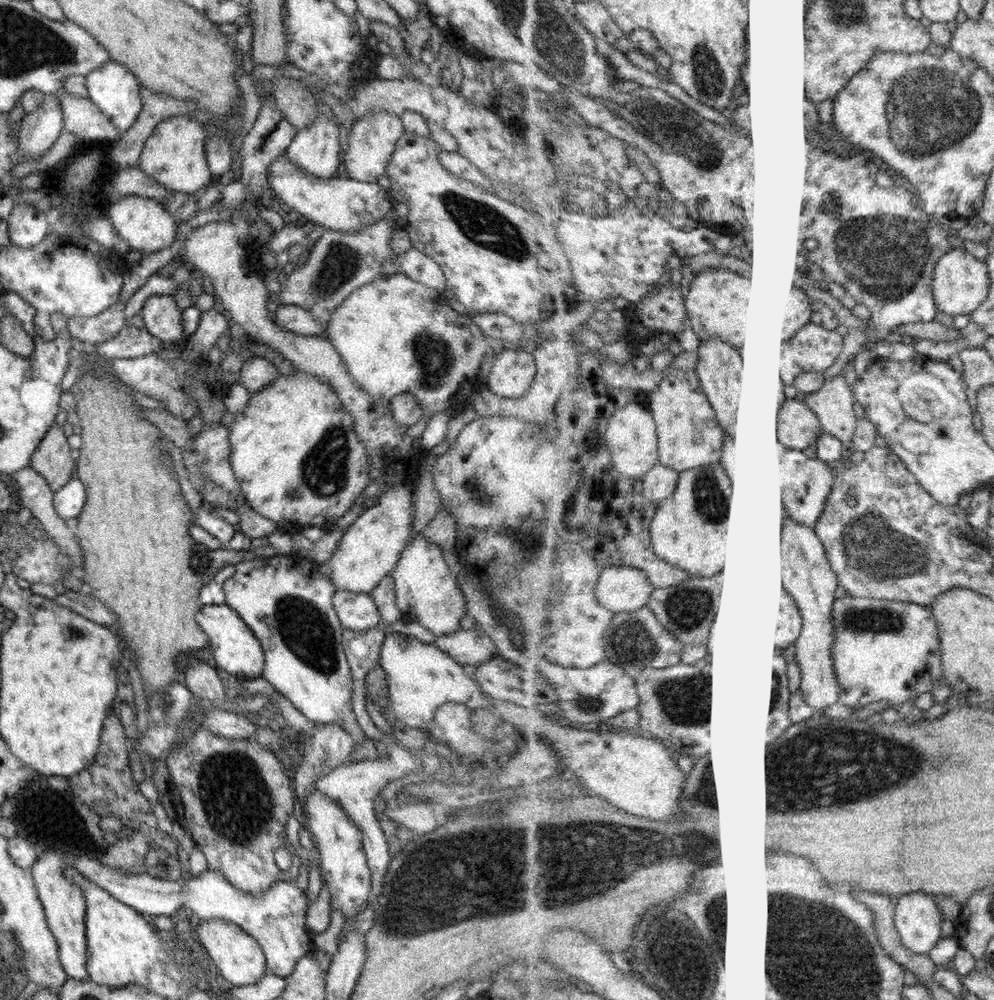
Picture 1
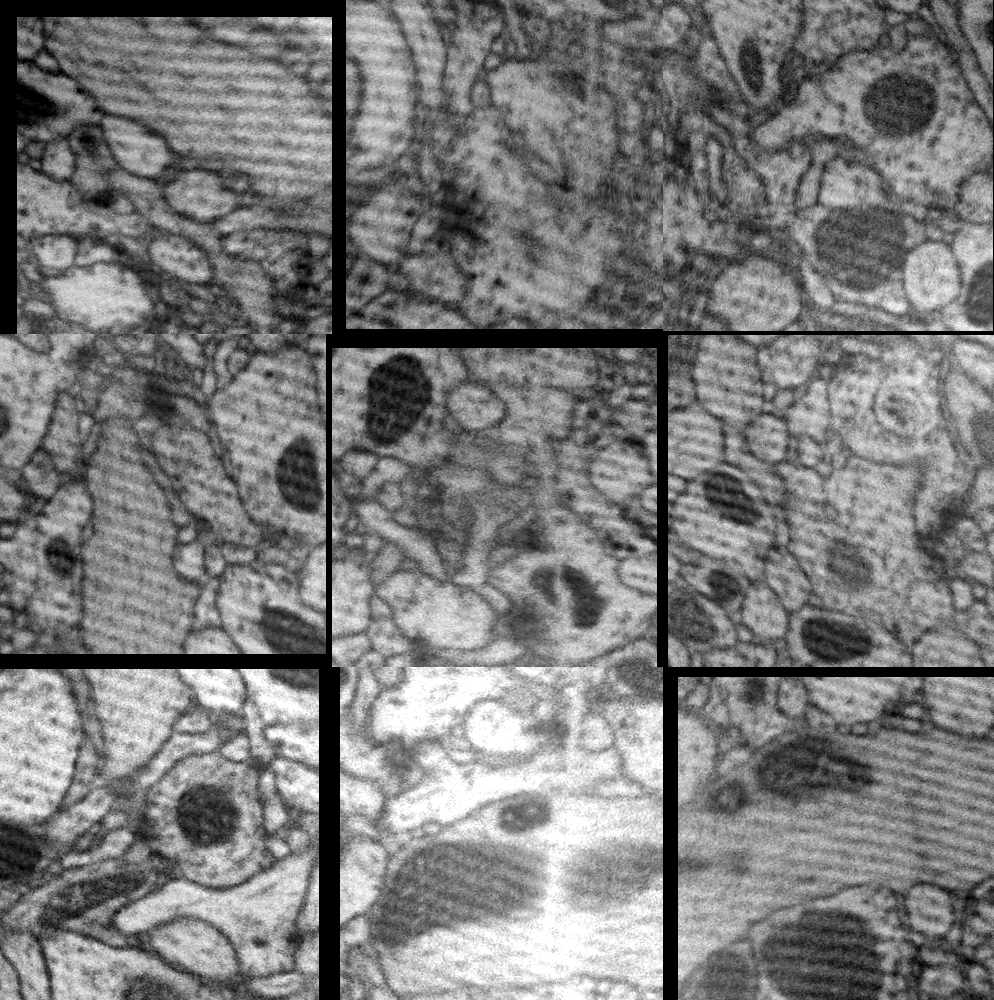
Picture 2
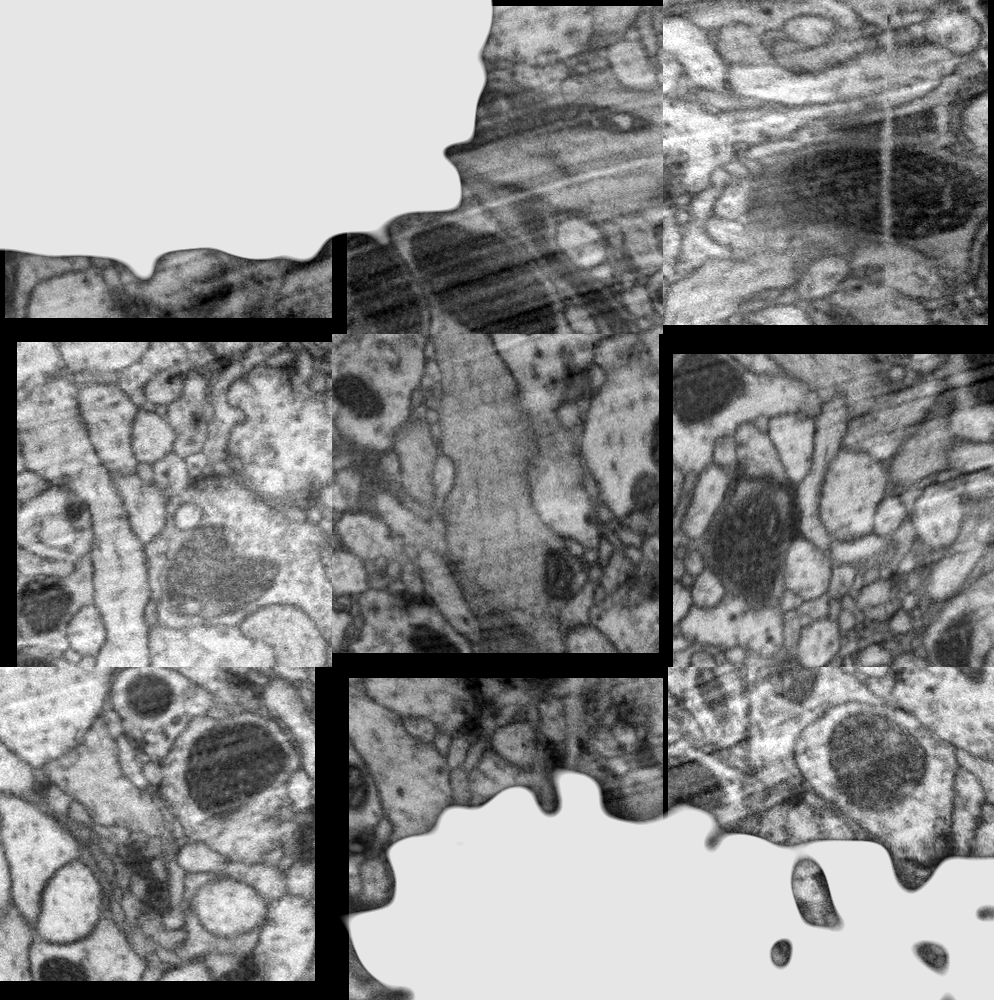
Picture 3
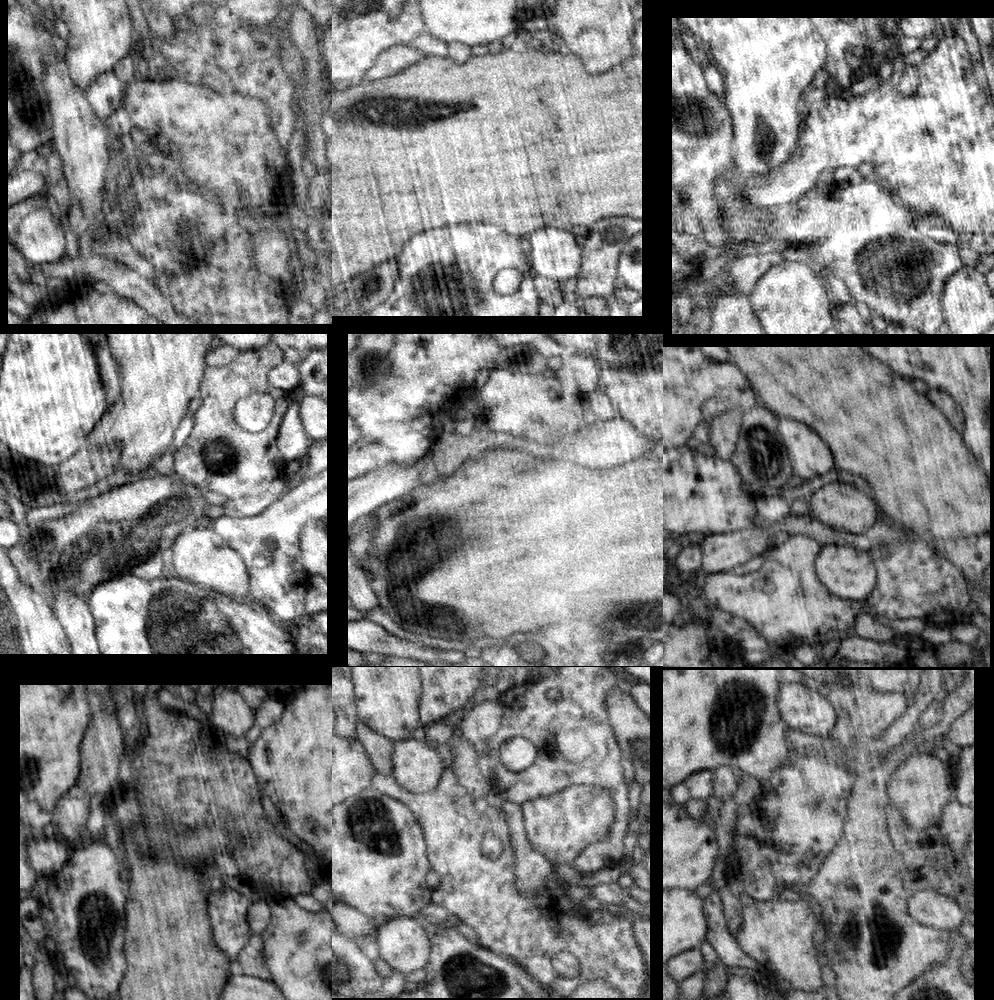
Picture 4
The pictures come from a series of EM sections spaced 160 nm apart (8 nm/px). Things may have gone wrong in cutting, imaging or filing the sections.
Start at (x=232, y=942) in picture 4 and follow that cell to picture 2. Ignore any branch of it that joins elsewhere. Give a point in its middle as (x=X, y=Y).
(x=189, y=561)

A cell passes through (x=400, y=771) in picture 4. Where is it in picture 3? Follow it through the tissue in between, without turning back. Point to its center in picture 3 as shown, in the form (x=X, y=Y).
(x=154, y=441)

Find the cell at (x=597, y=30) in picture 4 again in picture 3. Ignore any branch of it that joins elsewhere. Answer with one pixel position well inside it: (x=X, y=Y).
(x=302, y=650)

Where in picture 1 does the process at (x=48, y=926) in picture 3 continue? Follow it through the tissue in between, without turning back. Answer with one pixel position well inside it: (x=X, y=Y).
(x=121, y=947)

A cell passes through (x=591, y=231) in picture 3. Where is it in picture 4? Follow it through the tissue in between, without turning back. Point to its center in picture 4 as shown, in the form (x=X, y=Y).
(x=555, y=254)

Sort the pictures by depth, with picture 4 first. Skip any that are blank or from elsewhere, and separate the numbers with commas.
4, 2, 1, 3

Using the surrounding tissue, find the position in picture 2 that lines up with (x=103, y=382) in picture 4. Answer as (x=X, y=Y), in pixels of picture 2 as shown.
(x=74, y=746)

